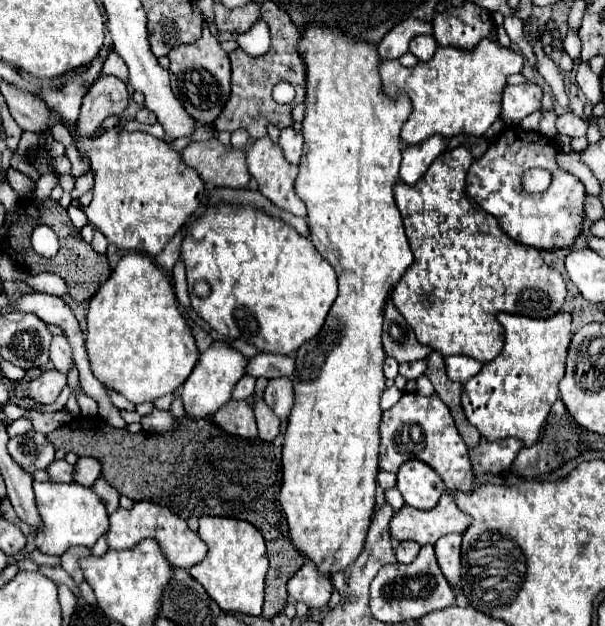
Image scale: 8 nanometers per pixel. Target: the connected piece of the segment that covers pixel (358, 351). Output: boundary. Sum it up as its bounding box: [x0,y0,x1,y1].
[279,27,413,609]

